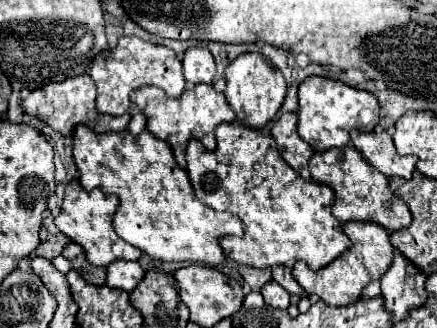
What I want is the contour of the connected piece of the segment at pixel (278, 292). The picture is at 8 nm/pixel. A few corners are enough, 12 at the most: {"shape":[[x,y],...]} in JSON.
{"shape":[[267,282],[261,288],[265,302],[273,308],[289,306],[289,292]]}

